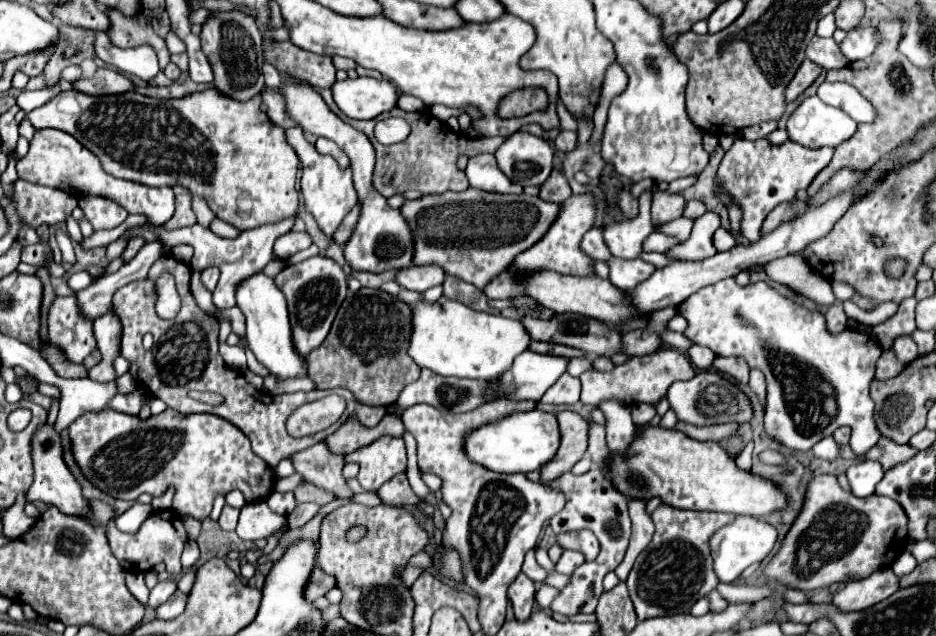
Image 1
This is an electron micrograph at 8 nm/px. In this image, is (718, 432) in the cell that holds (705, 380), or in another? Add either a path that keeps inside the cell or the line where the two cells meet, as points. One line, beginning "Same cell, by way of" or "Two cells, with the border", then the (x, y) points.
Two cells, with the border (678, 421), (683, 421), (688, 425), (693, 425), (696, 427), (705, 427), (729, 422), (741, 423), (743, 426)

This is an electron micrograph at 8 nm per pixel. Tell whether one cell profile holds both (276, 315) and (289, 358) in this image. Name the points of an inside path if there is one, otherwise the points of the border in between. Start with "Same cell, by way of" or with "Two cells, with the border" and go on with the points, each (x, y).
Same cell, by way of (281, 336)

